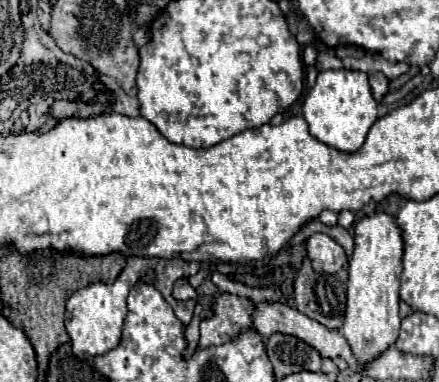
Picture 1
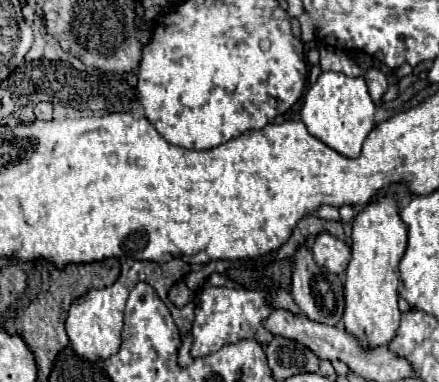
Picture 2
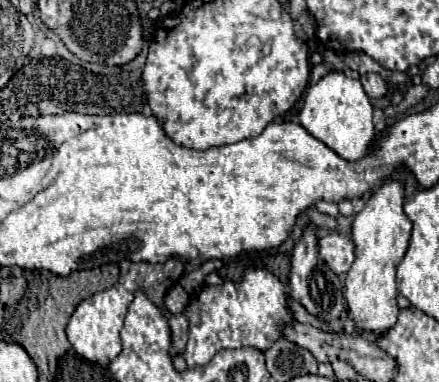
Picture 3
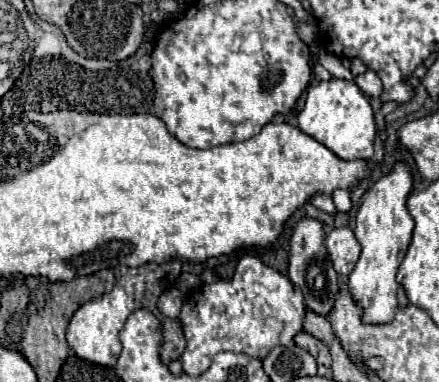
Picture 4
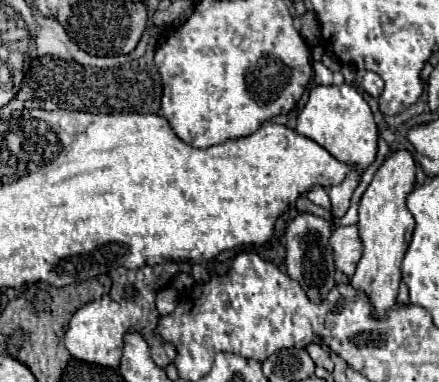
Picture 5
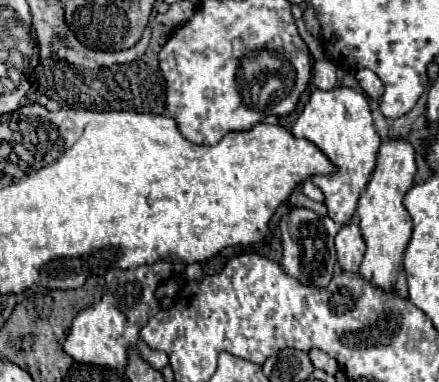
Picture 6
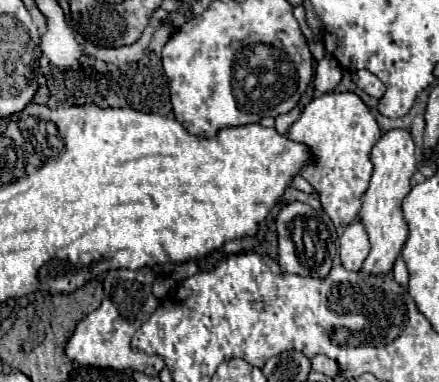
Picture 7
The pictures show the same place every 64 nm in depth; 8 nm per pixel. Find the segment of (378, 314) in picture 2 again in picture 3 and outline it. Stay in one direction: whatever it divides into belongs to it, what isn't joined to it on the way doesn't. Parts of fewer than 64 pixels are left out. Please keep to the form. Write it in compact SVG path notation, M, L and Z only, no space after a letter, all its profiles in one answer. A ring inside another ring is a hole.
M400 182L382 184L364 204L364 210L356 214L352 222L352 242L356 260L346 274L344 298L348 304L348 318L358 330L372 336L386 334L398 320L398 288L396 268L408 250L412 222L404 216L404 186Z

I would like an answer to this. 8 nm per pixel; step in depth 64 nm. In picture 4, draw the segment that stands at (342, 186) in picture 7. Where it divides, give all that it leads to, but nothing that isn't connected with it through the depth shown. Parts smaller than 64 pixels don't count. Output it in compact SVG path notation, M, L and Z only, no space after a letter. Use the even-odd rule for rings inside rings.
M330 78L308 88L306 104L298 114L298 126L302 132L324 144L342 160L370 160L374 154L376 122L368 98L360 92L354 80ZM336 190L334 196L332 196L338 212L350 212L352 208L352 202L350 202L350 192L348 190Z

